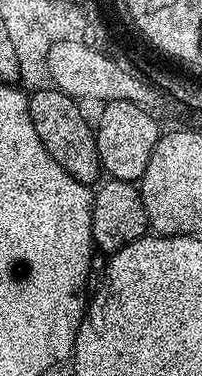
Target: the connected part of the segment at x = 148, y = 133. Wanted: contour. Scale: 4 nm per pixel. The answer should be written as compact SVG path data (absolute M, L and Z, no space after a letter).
M109 101L95 118L94 130L101 170L113 181L139 182L162 136L162 130L144 115L143 107L133 101Z

